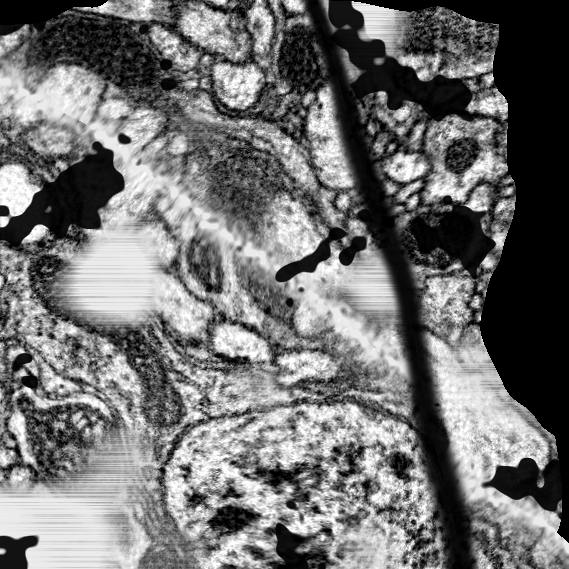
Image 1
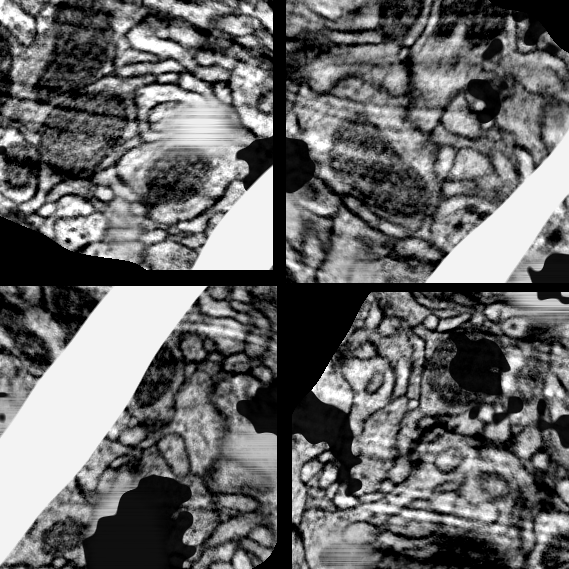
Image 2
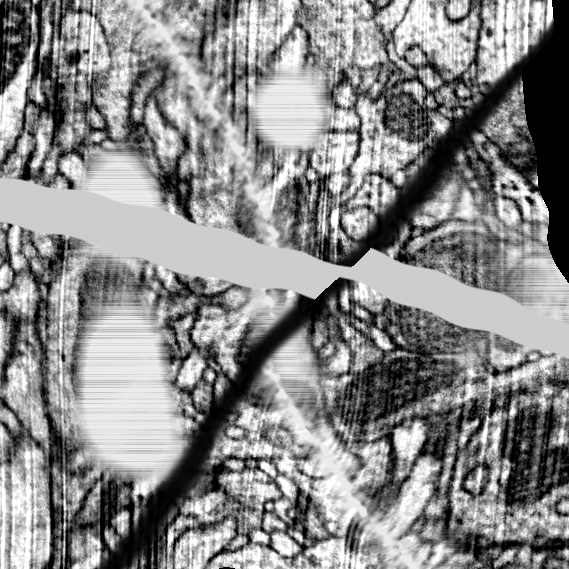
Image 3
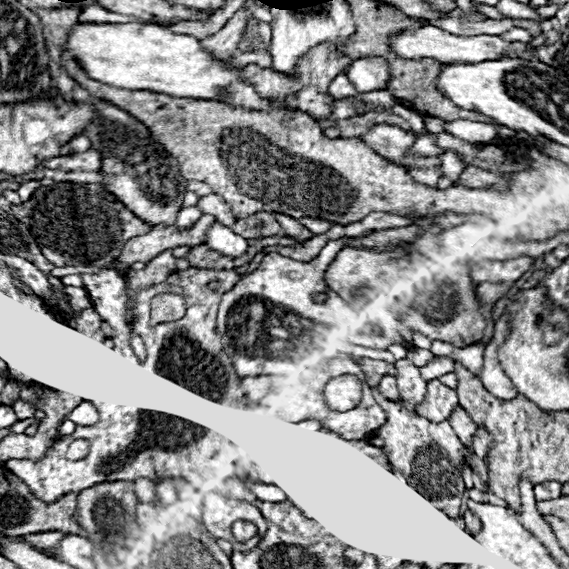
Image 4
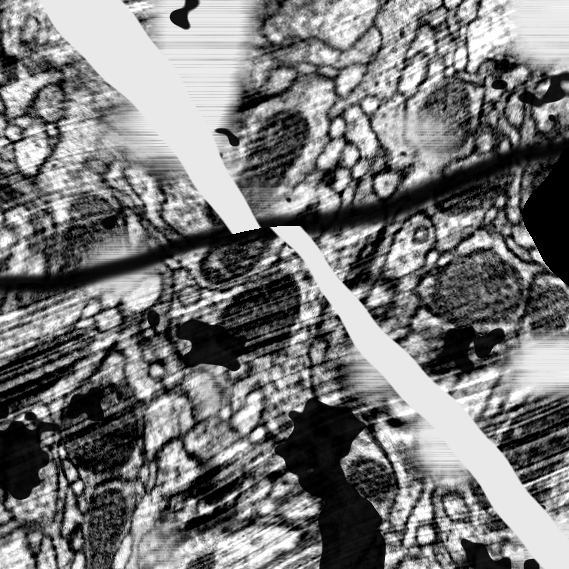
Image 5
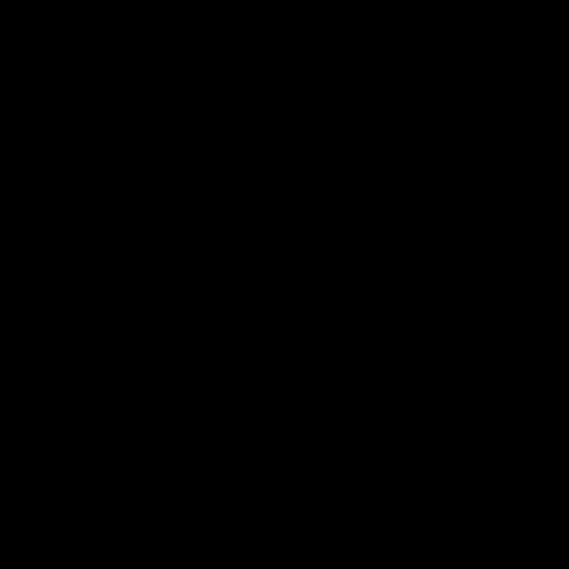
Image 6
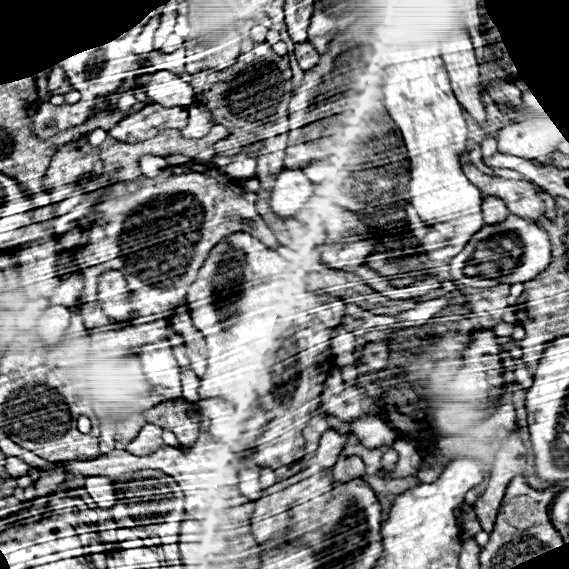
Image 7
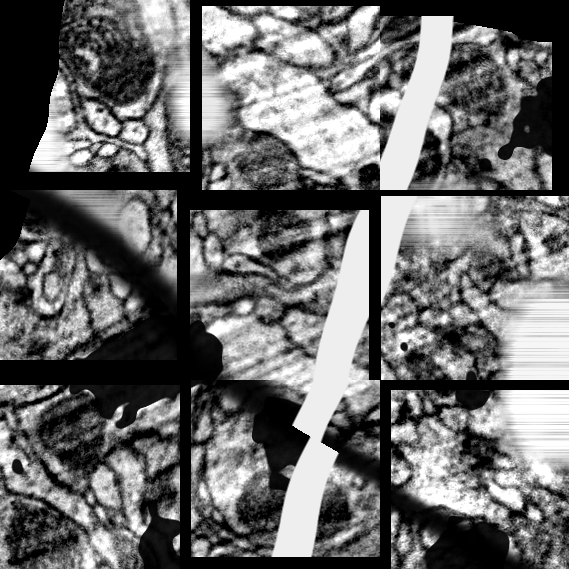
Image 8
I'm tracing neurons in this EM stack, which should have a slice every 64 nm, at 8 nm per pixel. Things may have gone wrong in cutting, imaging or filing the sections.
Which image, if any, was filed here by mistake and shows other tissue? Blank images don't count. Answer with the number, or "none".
1

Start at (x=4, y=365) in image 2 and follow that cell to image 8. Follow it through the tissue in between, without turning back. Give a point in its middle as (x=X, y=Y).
(x=373, y=442)

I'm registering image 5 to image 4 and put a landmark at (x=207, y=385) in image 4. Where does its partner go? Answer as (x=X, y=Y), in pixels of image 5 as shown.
(x=271, y=294)

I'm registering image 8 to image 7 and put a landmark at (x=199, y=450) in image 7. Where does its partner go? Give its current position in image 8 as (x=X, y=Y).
(x=419, y=470)

